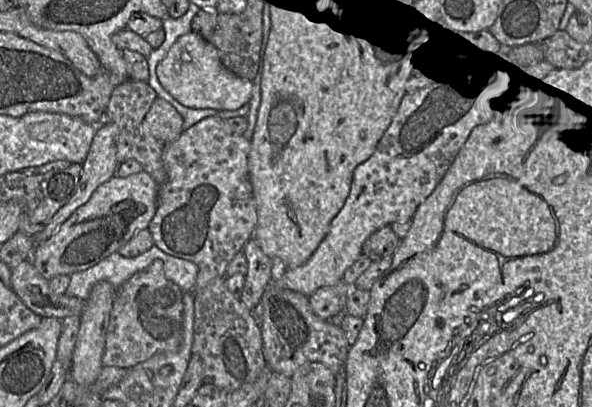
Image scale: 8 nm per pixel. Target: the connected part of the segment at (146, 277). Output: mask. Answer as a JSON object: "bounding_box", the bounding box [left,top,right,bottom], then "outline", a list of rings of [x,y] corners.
{"bounding_box":[102,260,183,368],"outline":[[[154,260],[115,290],[102,365],[130,368],[156,353],[178,352],[183,343],[183,322],[183,291],[166,277],[163,262]]]}

